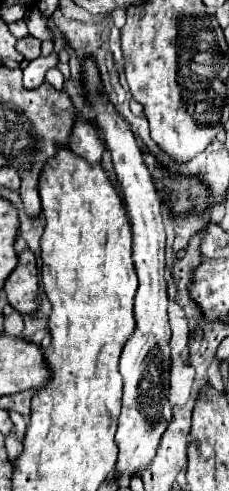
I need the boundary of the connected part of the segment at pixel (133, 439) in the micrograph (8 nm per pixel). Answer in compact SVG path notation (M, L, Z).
M89 59L85 63L85 95L89 101L89 111L97 119L99 129L103 131L105 145L113 155L113 165L117 171L119 185L127 203L127 213L133 227L133 259L139 275L139 289L135 295L135 319L137 329L127 341L119 371L123 375L123 409L119 415L117 445L119 461L117 475L133 475L151 463L155 457L157 445L163 431L171 423L171 405L169 405L169 315L167 315L167 281L165 281L165 225L163 225L163 201L157 193L151 173L145 165L143 151L131 131L131 125L117 113L115 107L107 101L107 95L101 89L99 71Z

